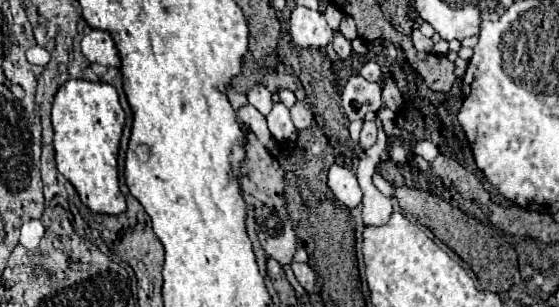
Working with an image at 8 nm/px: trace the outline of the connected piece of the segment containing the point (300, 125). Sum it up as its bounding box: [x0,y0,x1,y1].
[290,102,312,130]

